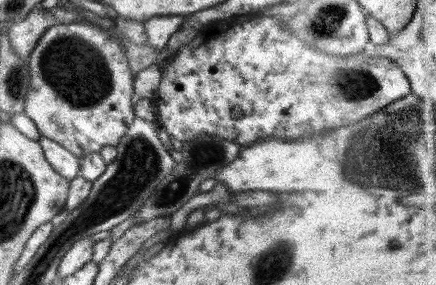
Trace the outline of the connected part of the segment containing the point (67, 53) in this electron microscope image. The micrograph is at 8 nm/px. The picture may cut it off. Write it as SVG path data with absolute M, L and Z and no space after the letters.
M89 22L51 25L27 59L31 80L24 112L35 122L40 136L58 142L78 157L121 142L135 116L131 104L134 76L120 40Z

